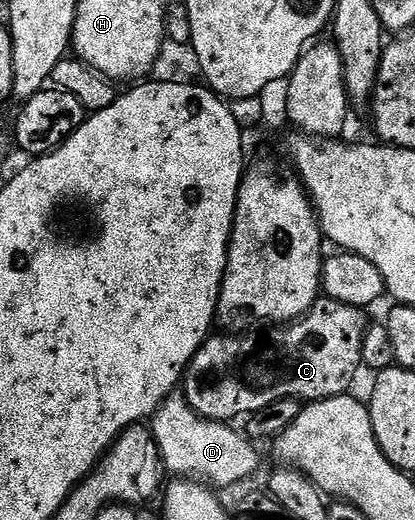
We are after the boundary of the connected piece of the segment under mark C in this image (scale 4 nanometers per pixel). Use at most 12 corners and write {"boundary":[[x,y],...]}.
{"boundary":[[323,296],[268,334],[216,333],[182,397],[231,424],[348,393],[369,325]]}

